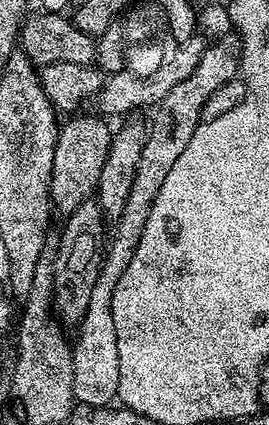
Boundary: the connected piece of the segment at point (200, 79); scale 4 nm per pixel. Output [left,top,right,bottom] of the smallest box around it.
[71,32,243,406]

